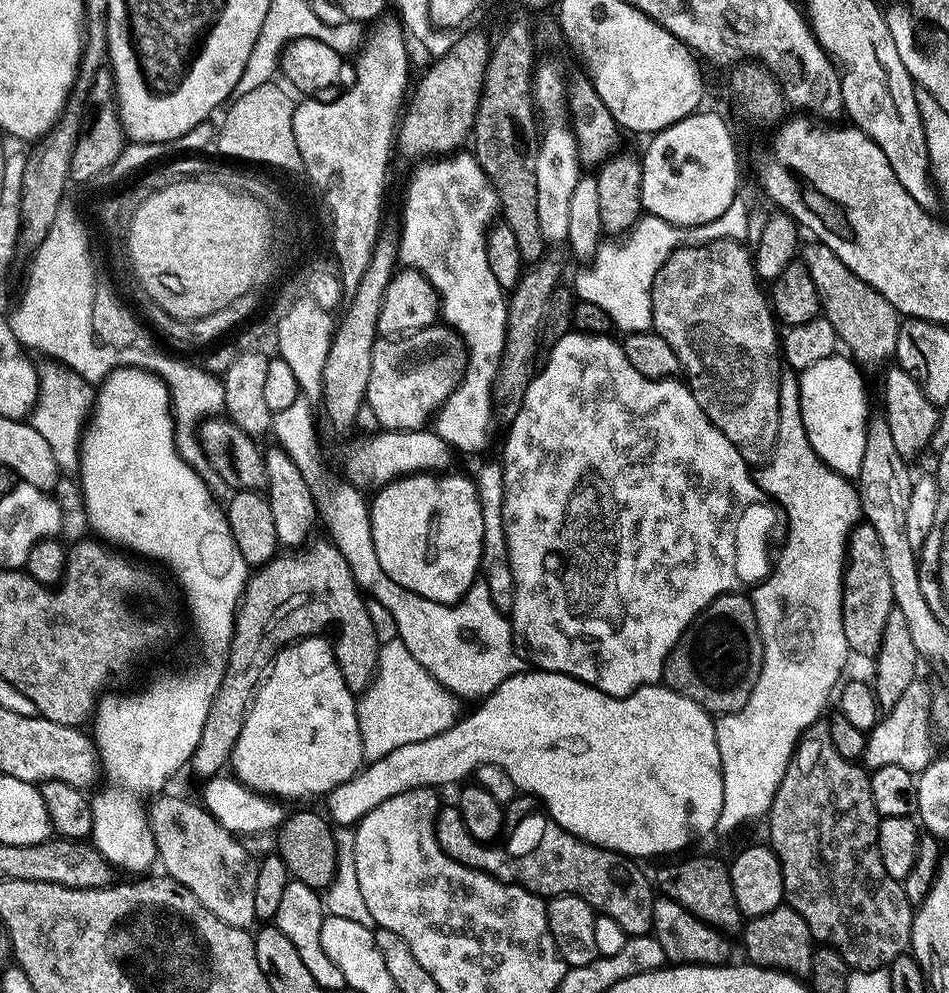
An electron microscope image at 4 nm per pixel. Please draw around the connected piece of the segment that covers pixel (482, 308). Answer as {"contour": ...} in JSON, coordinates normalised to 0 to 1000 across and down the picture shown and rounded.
{"contour":[[[485,151],[479,155],[473,155],[467,159],[455,159],[450,163],[444,164],[443,169],[430,181],[430,190],[426,193],[426,231],[421,234],[421,242],[419,241],[419,262],[427,271],[440,273],[449,279],[464,301],[464,311],[466,322],[471,329],[477,334],[485,335],[493,355],[493,367],[489,371],[487,385],[482,389],[481,395],[475,399],[468,408],[464,410],[464,414],[457,420],[457,434],[459,438],[466,440],[469,445],[482,455],[510,455],[514,451],[514,446],[518,443],[518,427],[521,428],[521,410],[519,410],[519,391],[525,381],[527,366],[531,361],[533,352],[533,340],[535,339],[535,303],[529,288],[525,288],[525,280],[521,280],[521,272],[516,272],[516,256],[514,255],[514,239],[516,231],[519,229],[521,223],[527,213],[527,200],[523,194],[523,188],[516,183],[516,179],[512,179],[512,175],[508,171],[508,167],[502,161],[501,156],[493,151]]]}

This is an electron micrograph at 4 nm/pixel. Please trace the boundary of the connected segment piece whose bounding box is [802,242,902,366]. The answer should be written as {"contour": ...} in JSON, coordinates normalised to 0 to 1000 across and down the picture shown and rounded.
{"contour":[[[856,244],[856,247],[849,250],[850,248],[845,254],[845,264],[854,272],[858,288],[862,291],[865,315],[879,328],[888,349],[898,353],[894,354],[905,368],[935,368],[943,360],[945,352],[950,325],[947,314],[938,308],[934,300],[894,272],[872,249]]]}

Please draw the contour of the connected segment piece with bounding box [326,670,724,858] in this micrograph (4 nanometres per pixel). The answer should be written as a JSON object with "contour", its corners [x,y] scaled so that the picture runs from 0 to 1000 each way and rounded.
{"contour":[[[553,675],[548,680],[529,687],[529,691],[525,691],[525,695],[519,701],[513,702],[503,713],[506,714],[498,721],[491,722],[492,720],[490,720],[473,737],[462,739],[449,747],[424,751],[419,755],[407,759],[407,763],[391,766],[369,788],[365,788],[359,794],[353,794],[344,806],[346,809],[344,818],[349,829],[359,832],[361,835],[370,835],[384,826],[386,820],[390,820],[398,812],[403,812],[403,808],[409,808],[411,804],[421,802],[425,798],[435,798],[442,794],[464,796],[467,795],[467,790],[485,792],[492,787],[489,785],[492,781],[493,783],[501,782],[506,773],[513,771],[513,769],[523,769],[541,784],[545,796],[549,799],[557,798],[558,801],[566,802],[577,813],[574,814],[576,821],[586,826],[588,832],[592,832],[601,840],[608,842],[610,846],[616,846],[620,850],[626,851],[627,854],[638,854],[639,857],[650,859],[659,864],[704,862],[707,858],[714,858],[731,849],[732,846],[748,841],[750,837],[754,838],[759,833],[759,821],[763,811],[763,776],[761,775],[761,759],[757,755],[754,729],[751,722],[741,717],[730,705],[717,701],[703,691],[675,693],[673,697],[667,697],[666,700],[654,703],[634,699],[629,693],[624,693],[621,689],[614,689],[587,677]]]}

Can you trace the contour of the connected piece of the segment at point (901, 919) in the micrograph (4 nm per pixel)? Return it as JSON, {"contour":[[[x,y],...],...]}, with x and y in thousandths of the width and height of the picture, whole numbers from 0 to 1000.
{"contour":[[[861,727],[847,738],[847,744],[843,746],[843,752],[839,754],[838,762],[824,783],[824,792],[816,804],[812,819],[807,826],[809,838],[813,841],[811,853],[824,868],[826,905],[829,913],[845,920],[845,925],[849,928],[849,933],[854,933],[854,941],[861,952],[883,957],[883,961],[887,961],[887,965],[891,965],[894,974],[899,979],[930,979],[936,977],[946,964],[954,962],[960,956],[961,934],[963,933],[963,913],[956,906],[952,889],[938,884],[938,880],[934,880],[934,872],[929,872],[929,860],[925,856],[925,836],[927,835],[928,822],[922,814],[918,785],[918,780],[905,768],[887,763],[887,759],[883,759],[879,747],[875,743],[871,728]]]}

